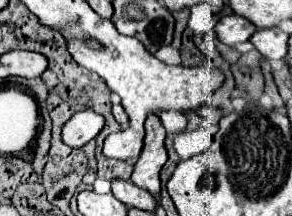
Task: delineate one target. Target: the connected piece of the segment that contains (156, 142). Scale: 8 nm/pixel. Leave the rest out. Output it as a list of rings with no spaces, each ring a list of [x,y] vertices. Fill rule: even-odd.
[[[150,115],[146,119],[146,139],[144,139],[144,149],[138,157],[138,163],[134,167],[132,173],[132,181],[150,191],[154,197],[158,197],[160,193],[160,169],[168,159],[166,147],[164,147],[164,139],[166,139],[166,129],[160,123],[158,115]]]

